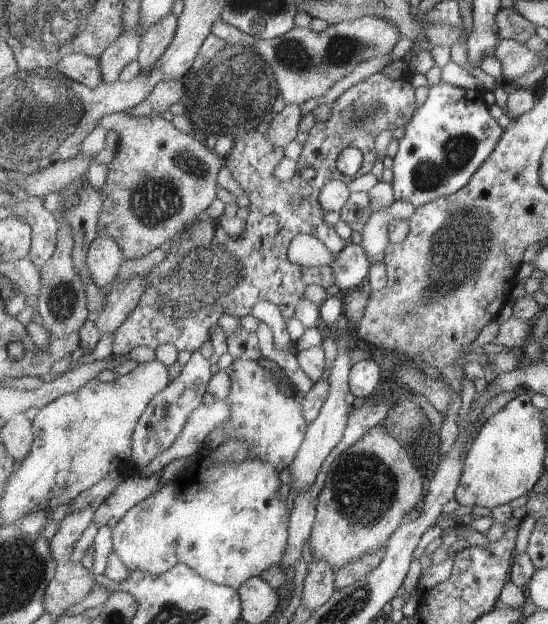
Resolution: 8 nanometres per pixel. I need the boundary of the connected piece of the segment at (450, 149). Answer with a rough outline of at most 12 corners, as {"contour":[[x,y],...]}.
{"contour":[[440,82],[393,157],[398,200],[452,196],[506,129],[480,89]]}

